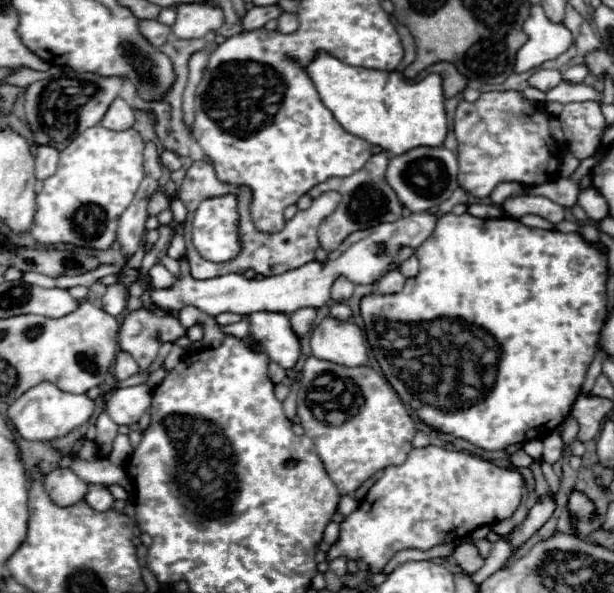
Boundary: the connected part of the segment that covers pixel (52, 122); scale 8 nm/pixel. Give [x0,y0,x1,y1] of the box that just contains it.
[25,71,121,151]

